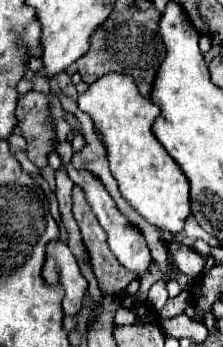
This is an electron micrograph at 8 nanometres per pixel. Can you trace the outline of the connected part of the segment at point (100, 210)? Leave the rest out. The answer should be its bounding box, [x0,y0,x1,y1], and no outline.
[66,165,152,277]

